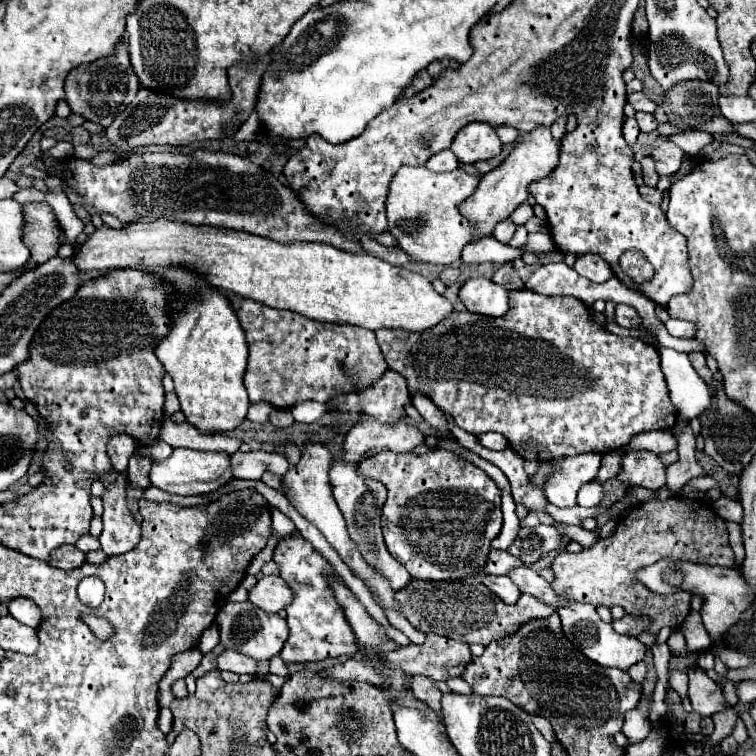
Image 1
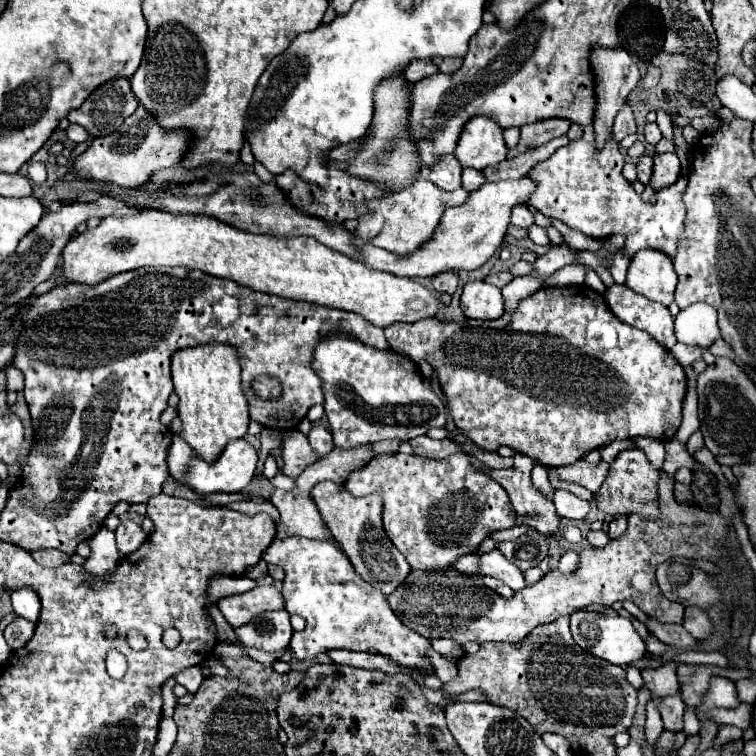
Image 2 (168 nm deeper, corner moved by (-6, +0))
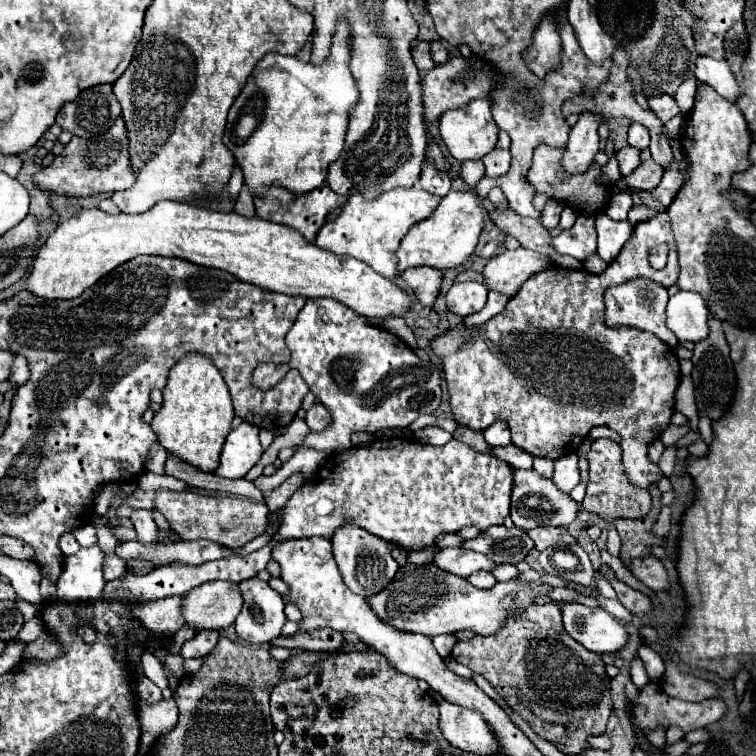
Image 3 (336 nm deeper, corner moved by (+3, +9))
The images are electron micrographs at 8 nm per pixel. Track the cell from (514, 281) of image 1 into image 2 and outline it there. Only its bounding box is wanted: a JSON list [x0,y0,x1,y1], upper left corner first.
[484,272,512,288]

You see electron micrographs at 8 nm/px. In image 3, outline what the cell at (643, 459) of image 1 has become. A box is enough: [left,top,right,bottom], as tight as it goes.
[581,439,651,519]

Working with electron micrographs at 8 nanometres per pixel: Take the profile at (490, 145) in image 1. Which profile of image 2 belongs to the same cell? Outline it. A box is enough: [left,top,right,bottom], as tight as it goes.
[454,116,508,170]

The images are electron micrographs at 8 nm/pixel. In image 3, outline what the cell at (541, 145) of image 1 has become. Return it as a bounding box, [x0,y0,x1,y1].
[395,191,483,273]

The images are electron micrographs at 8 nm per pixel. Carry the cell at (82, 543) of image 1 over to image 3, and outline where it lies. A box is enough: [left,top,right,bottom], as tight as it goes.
[59,533,79,557]

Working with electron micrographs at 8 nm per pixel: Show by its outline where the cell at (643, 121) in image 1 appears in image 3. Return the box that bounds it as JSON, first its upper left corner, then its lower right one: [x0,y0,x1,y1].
[629,123,649,149]

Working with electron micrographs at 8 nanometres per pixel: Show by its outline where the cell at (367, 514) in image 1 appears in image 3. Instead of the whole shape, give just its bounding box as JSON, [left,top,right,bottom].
[331,521,399,597]

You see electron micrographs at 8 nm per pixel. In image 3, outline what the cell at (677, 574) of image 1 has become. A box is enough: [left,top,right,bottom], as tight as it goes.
[631,557,669,591]

